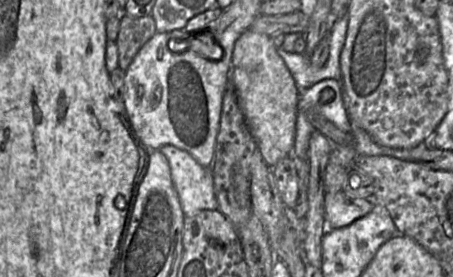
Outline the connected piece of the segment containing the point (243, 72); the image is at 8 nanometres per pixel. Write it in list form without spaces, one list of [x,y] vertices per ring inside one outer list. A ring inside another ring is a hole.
[[[251,29],[246,30],[237,39],[232,55],[232,67],[233,83],[238,102],[251,135],[257,143],[264,161],[270,167],[274,167],[281,159],[293,154],[296,120],[299,111],[299,89],[284,60],[278,54],[272,38],[266,34],[254,32]]]

